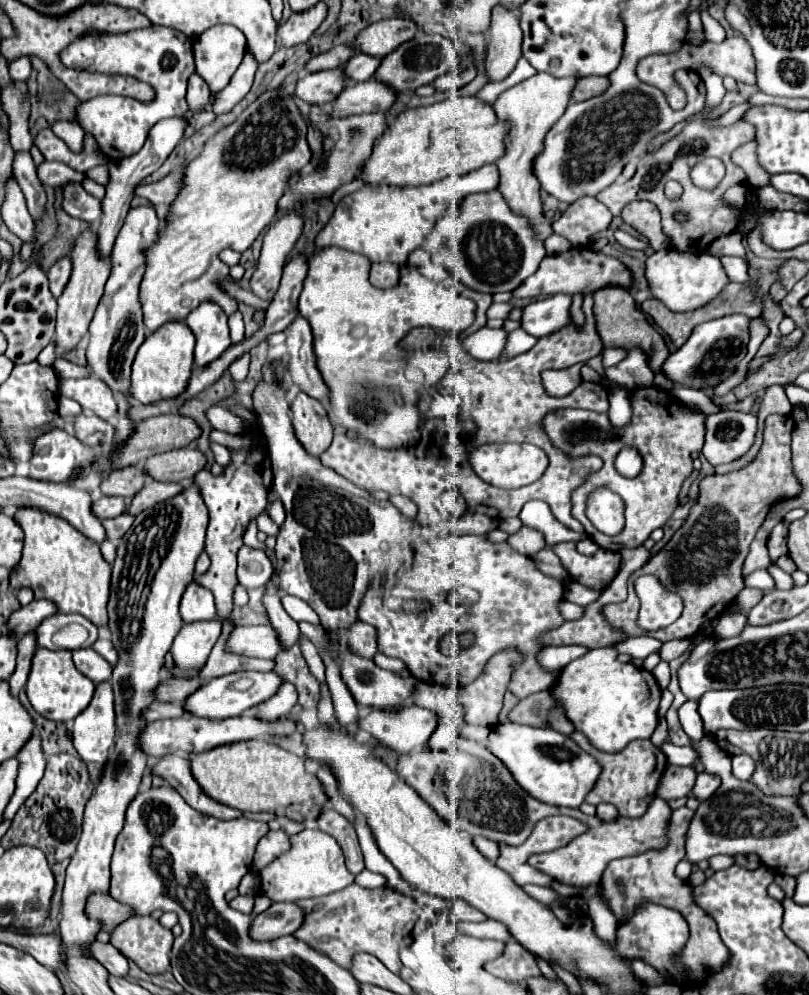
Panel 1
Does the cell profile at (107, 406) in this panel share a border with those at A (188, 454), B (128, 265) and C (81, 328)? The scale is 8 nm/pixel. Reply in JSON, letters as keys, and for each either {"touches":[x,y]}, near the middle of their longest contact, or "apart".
{"A":"apart","B":{"touches":[105,383]},"C":"apart"}

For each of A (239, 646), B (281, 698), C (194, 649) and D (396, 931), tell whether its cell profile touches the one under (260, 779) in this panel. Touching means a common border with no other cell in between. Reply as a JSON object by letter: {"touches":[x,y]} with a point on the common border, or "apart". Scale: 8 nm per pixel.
{"A":"apart","B":"apart","C":"apart","D":"apart"}

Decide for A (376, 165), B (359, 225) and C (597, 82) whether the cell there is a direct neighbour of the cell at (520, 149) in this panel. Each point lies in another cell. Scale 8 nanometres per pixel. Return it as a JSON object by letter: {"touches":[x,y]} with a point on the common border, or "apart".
{"A":{"touches":[506,132]},"B":{"touches":[498,173]},"C":{"touches":[572,89]}}

